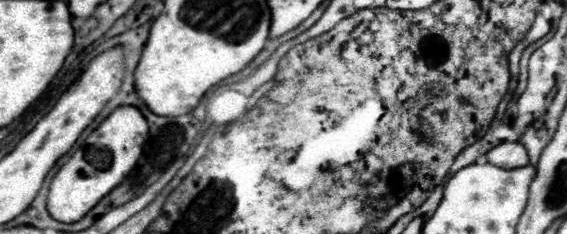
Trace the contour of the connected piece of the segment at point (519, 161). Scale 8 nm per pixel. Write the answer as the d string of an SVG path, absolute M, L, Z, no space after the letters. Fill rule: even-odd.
M500 143L492 151L486 153L488 161L502 169L516 169L528 165L528 153L524 151L522 143Z

